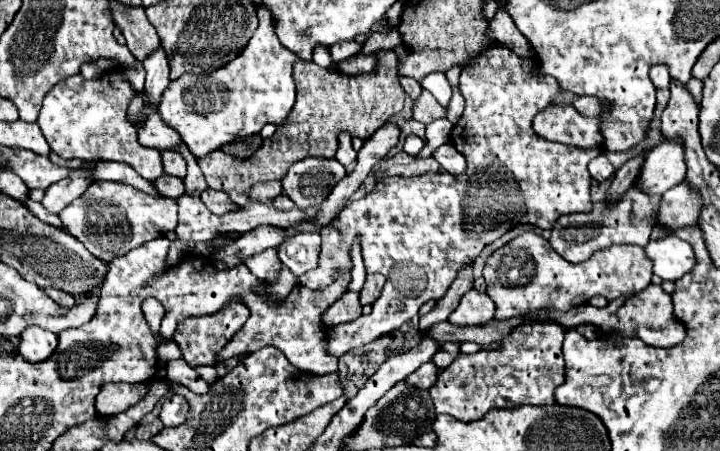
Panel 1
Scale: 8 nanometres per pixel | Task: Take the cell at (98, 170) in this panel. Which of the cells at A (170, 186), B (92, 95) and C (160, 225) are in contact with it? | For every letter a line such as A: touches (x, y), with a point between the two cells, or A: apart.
A: touches (155, 189)
B: touches (123, 162)
C: touches (128, 184)

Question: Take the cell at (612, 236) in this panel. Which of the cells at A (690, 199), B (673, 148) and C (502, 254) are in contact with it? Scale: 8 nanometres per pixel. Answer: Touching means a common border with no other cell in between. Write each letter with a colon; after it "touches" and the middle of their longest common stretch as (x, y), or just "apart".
A: touches (656, 211)
B: touches (646, 191)
C: touches (592, 253)

